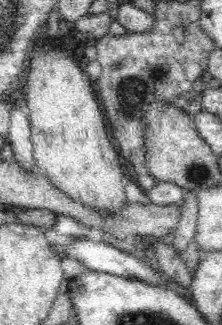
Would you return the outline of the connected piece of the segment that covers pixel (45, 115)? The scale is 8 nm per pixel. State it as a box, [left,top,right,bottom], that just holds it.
[24,45,128,215]

